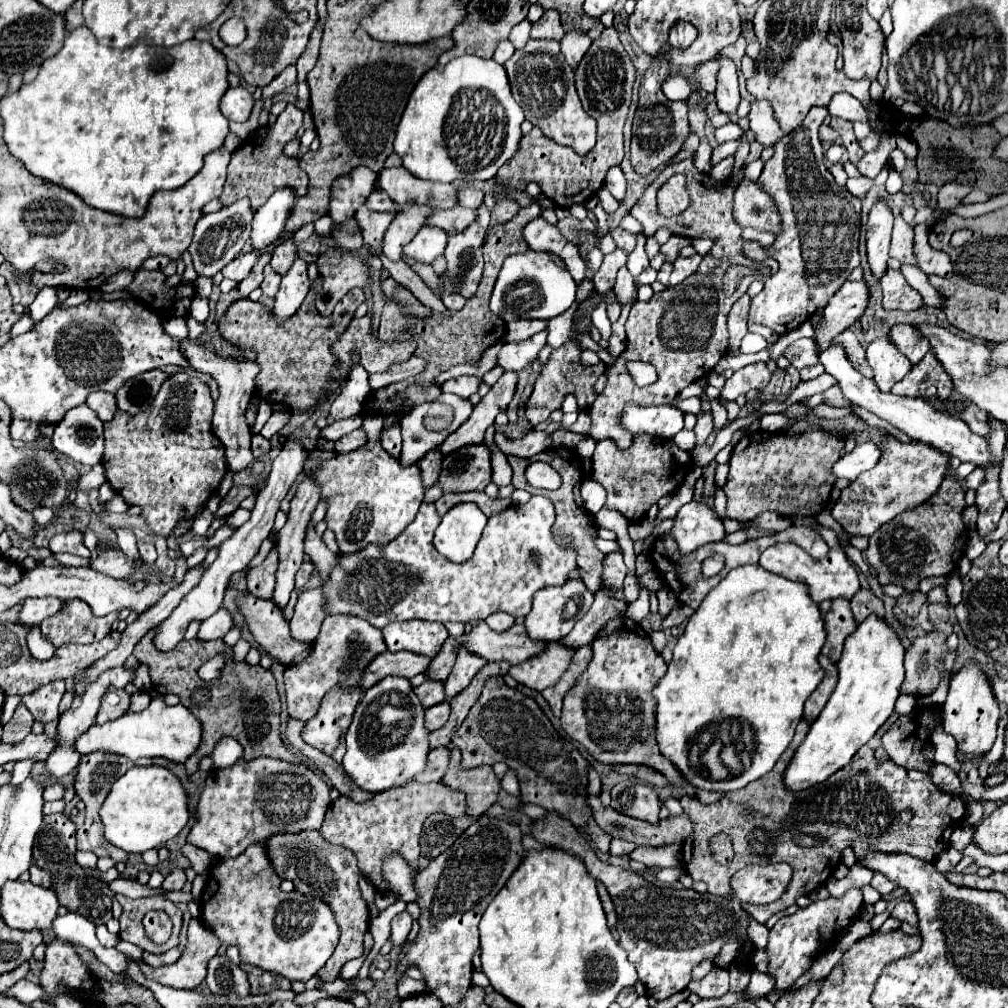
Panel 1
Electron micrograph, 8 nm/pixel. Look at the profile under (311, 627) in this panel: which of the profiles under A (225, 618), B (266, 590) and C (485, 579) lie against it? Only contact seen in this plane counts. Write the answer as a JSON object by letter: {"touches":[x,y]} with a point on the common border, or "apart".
{"A":"apart","B":"apart","C":{"touches":[323,601]}}

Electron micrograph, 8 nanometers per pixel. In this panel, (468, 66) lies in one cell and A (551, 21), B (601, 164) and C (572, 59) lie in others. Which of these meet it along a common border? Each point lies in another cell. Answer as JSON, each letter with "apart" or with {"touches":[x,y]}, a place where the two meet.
{"A":"apart","B":{"touches":[510,158]},"C":"apart"}

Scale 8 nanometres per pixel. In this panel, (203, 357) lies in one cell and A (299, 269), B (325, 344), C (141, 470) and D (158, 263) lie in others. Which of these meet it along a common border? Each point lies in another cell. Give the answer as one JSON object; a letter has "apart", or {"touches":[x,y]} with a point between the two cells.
{"A":"apart","B":{"touches":[255,375]},"C":{"touches":[218,437]},"D":"apart"}

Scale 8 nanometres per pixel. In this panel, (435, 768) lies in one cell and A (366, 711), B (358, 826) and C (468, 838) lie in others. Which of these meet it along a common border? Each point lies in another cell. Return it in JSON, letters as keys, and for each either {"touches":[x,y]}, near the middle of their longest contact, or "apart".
{"A":{"touches":[427,766]},"B":{"touches":[427,782]},"C":"apart"}

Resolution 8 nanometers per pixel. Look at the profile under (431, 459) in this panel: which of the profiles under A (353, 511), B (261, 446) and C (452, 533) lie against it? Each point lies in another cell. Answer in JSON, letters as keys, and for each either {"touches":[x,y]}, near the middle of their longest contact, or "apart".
{"A":{"touches":[421,475]},"B":"apart","C":"apart"}

